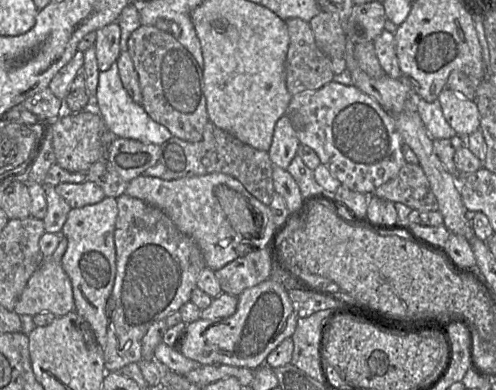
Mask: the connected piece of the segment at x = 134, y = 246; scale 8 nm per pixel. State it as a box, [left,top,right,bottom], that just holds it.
[103,195,206,372]

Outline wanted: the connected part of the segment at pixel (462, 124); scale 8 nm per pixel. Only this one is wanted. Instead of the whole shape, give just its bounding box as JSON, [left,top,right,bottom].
[437,87,480,137]

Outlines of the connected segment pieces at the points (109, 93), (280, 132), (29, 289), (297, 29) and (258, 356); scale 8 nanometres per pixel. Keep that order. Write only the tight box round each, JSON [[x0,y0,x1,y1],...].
[[95,62,172,146],[267,114,299,170],[13,259,74,317],[285,18,334,96],[177,278,298,370]]

